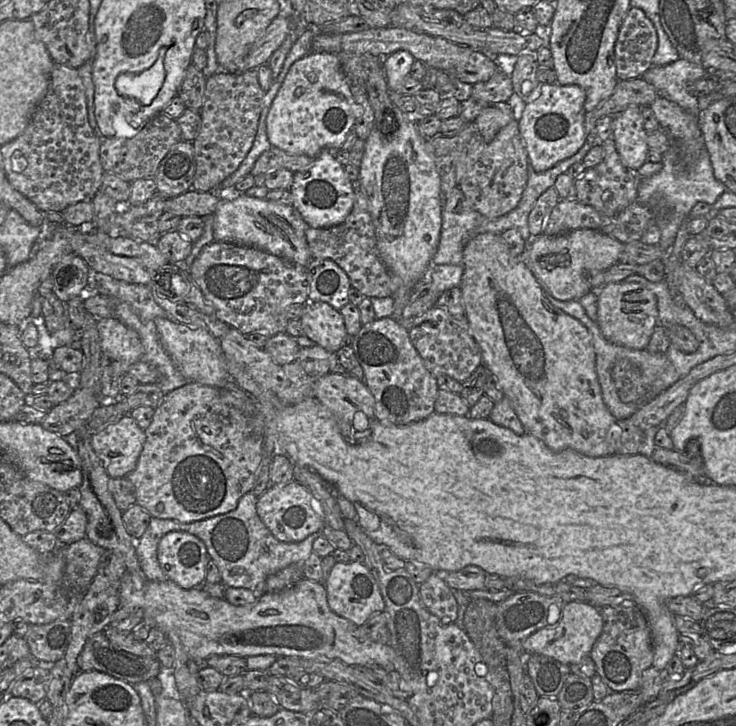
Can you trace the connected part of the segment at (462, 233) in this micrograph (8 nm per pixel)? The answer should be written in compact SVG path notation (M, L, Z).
M596 127L592 130L585 130L586 139L583 146L571 157L557 163L552 168L544 172L536 172L528 161L528 180L522 197L512 211L497 217L488 218L477 211L472 203L466 198L459 187L455 187L450 196L442 206L442 227L437 252L432 260L431 265L431 283L434 291L441 294L453 287L459 287L463 274L463 250L465 244L473 237L486 233L502 234L504 231L516 228L519 230L522 238L526 241L531 233L528 226L528 217L539 196L548 188L555 185L555 181L560 174L566 173L570 166L576 162L582 162L589 150L597 145L602 144L596 133Z

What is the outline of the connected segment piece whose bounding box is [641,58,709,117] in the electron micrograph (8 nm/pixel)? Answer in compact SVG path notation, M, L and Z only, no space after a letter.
M679 58L665 66L652 66L641 78L656 88L659 97L677 103L698 117L698 98L689 93L689 85L708 76L708 70L702 65Z

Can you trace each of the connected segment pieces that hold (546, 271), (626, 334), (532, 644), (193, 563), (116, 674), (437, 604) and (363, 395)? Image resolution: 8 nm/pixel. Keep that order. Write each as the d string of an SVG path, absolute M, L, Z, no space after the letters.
M580 228L566 234L541 234L530 249L524 248L522 260L532 271L545 292L561 301L579 300L592 291L591 279L618 263L624 244L603 232Z
M612 282L597 291L597 324L602 335L610 342L627 348L646 349L658 325L656 295L637 282Z
M571 601L564 604L561 616L555 624L542 627L526 639L522 654L541 654L567 665L579 663L590 654L602 629L600 609L587 602Z
M170 531L159 541L157 558L168 580L184 589L205 583L207 549L198 537L183 531Z
M103 631L86 641L79 656L80 671L97 670L131 685L151 681L160 667L157 658L137 656L113 645Z
M435 572L419 584L419 595L426 609L444 624L455 623L458 604L453 590Z
M329 372L315 380L314 396L332 413L344 434L348 434L350 431L352 435L357 433L357 430L354 431L352 424L354 426L354 417L358 412L363 413L368 420L368 427L363 431L373 428L373 422L376 420L374 397L364 381L355 377Z

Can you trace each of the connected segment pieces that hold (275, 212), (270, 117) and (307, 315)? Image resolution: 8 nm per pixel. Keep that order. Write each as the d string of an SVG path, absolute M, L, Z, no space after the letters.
M243 193L220 199L214 212L213 236L215 241L255 247L307 268L312 260L305 237L308 227L292 204L254 198Z
M310 52L290 67L267 114L266 132L271 146L315 158L323 149L340 149L354 124L350 81L338 56Z
M307 302L300 323L306 337L331 353L349 343L343 316L326 302Z

